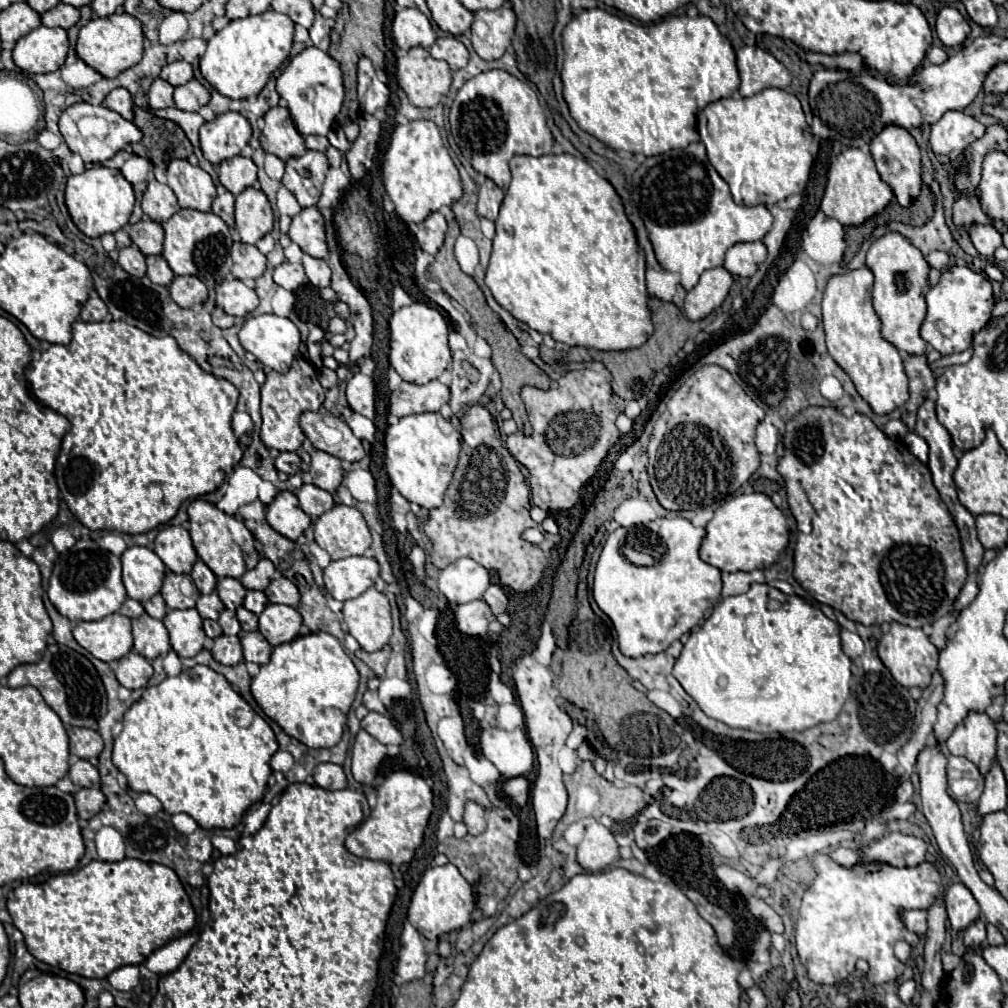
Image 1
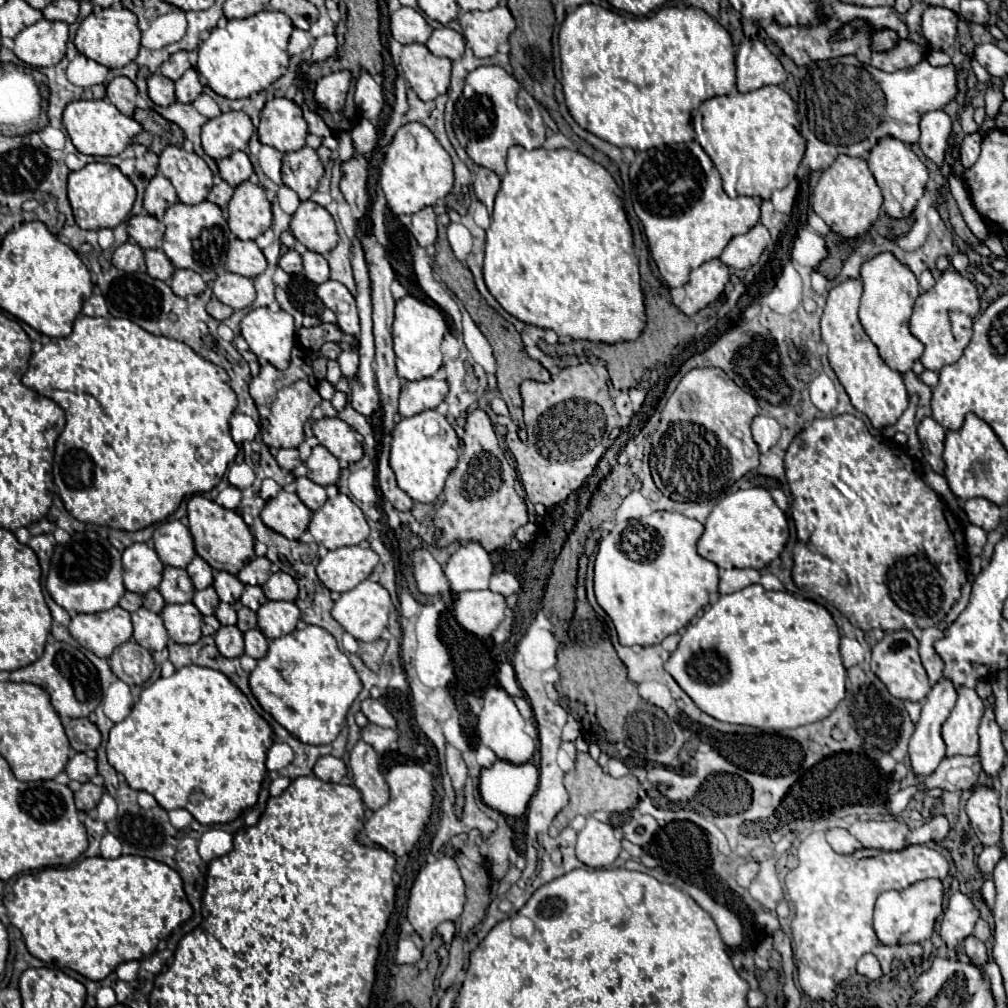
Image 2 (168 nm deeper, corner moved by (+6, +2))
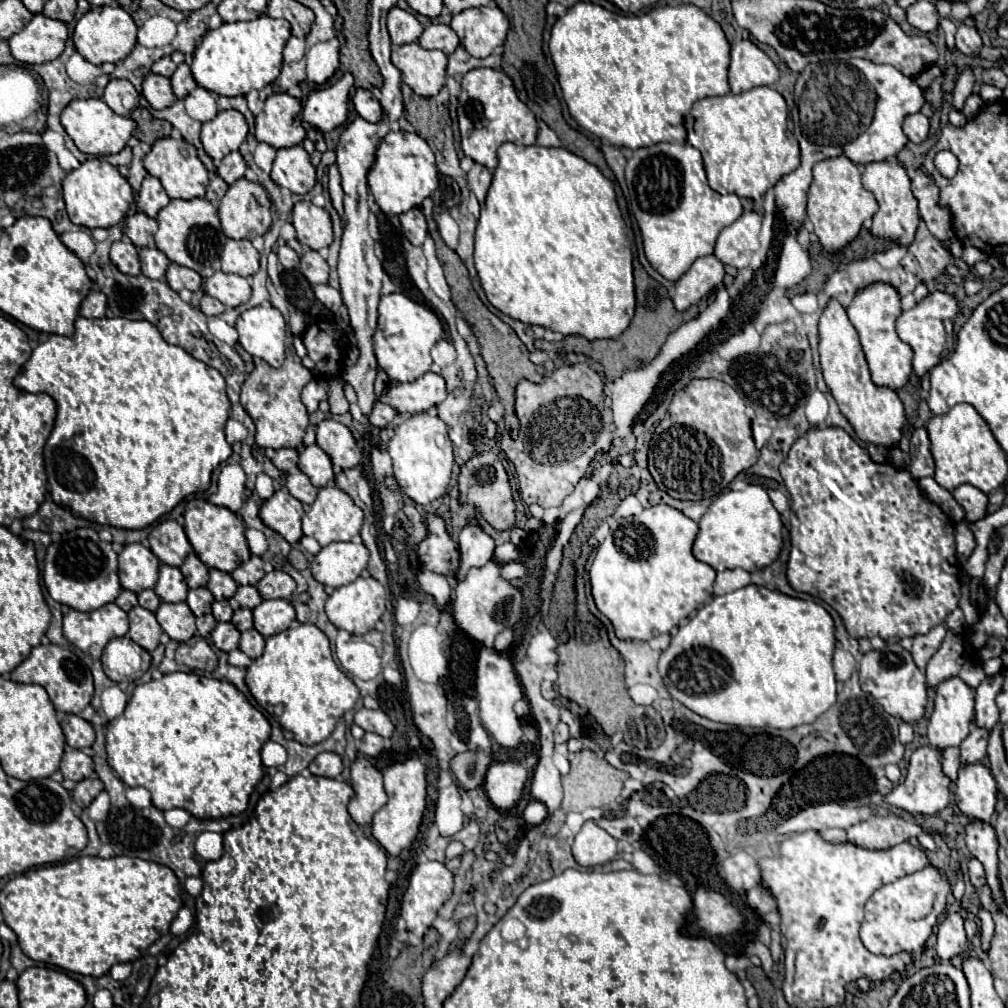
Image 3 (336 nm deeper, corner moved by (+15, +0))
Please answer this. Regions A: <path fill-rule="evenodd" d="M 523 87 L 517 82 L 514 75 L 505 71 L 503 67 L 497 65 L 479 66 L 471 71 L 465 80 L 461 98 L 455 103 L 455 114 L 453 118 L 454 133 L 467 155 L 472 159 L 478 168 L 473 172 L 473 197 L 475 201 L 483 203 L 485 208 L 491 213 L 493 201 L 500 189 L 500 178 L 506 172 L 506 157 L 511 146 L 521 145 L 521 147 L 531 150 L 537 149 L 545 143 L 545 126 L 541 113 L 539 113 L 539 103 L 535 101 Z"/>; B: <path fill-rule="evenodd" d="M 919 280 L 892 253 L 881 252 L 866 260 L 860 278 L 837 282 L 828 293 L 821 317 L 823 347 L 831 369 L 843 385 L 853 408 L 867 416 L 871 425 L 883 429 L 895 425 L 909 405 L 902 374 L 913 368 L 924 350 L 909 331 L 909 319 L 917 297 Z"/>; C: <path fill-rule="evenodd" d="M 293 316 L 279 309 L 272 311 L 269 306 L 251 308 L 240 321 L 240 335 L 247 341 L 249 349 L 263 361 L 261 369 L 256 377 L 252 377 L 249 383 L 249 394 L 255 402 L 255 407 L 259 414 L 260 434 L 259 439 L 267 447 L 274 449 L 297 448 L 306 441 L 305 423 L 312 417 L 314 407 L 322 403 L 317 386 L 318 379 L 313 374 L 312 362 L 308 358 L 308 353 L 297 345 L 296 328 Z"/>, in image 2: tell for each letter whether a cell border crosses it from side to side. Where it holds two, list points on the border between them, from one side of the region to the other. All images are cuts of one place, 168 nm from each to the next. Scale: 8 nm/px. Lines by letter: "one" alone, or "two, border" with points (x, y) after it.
A: two, border (477, 166), (489, 168), (499, 178)
B: two, border (860, 278), (861, 294), (857, 309), (858, 321), (880, 357), (901, 374)
C: two, border (298, 346), (291, 352), (289, 364), (284, 369), (277, 368), (265, 360), (263, 361)

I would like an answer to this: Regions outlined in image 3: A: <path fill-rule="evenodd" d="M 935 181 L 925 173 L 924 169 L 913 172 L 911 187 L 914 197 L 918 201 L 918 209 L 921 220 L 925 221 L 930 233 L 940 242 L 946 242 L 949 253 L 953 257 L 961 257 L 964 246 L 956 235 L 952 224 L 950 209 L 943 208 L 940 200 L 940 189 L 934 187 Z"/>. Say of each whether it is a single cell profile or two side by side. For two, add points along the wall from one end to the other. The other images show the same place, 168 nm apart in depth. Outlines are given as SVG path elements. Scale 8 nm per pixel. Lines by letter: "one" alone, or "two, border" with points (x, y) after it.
A: one

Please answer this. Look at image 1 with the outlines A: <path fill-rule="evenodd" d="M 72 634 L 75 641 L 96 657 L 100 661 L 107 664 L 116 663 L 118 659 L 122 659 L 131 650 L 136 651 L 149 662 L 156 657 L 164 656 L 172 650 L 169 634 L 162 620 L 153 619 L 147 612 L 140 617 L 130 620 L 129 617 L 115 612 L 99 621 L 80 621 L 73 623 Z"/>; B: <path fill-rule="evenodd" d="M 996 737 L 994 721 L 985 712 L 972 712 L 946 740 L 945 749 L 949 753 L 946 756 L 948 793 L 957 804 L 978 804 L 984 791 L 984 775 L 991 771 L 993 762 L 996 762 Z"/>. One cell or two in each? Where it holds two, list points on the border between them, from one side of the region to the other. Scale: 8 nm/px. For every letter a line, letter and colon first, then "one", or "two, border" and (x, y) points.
A: two, border (132, 620), (131, 636), (133, 639), (133, 649)
B: two, border (949, 754), (964, 756), (983, 776)

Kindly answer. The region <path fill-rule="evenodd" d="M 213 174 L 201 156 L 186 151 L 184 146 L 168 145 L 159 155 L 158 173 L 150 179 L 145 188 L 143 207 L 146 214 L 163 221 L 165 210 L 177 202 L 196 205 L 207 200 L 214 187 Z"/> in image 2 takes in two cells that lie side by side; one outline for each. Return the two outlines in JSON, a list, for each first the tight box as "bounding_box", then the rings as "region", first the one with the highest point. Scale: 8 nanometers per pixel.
[{"bounding_box":[158,145,213,205],"region":[[[168,145],[159,155],[158,172],[171,181],[180,203],[196,205],[207,200],[213,184],[212,170],[201,156]]]},{"bounding_box":[143,172,179,221],"region":[[[161,172],[150,179],[144,193],[143,207],[146,214],[153,215],[157,220],[163,221],[165,210],[179,202],[175,187]]]}]

